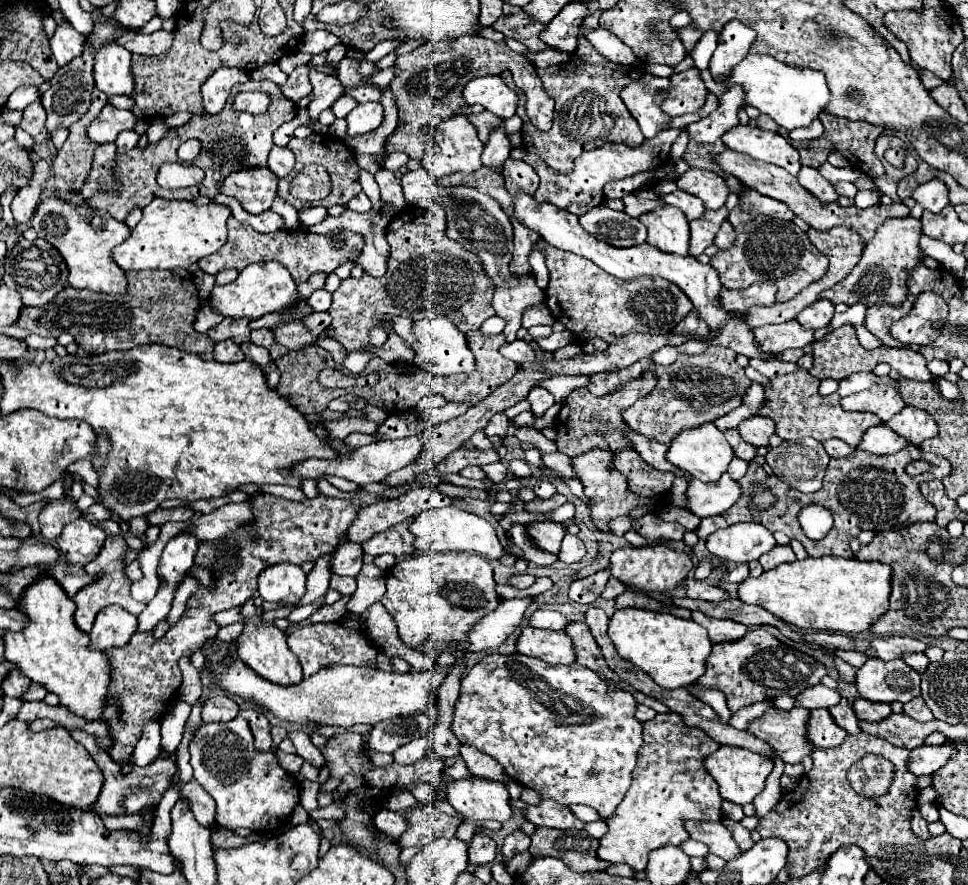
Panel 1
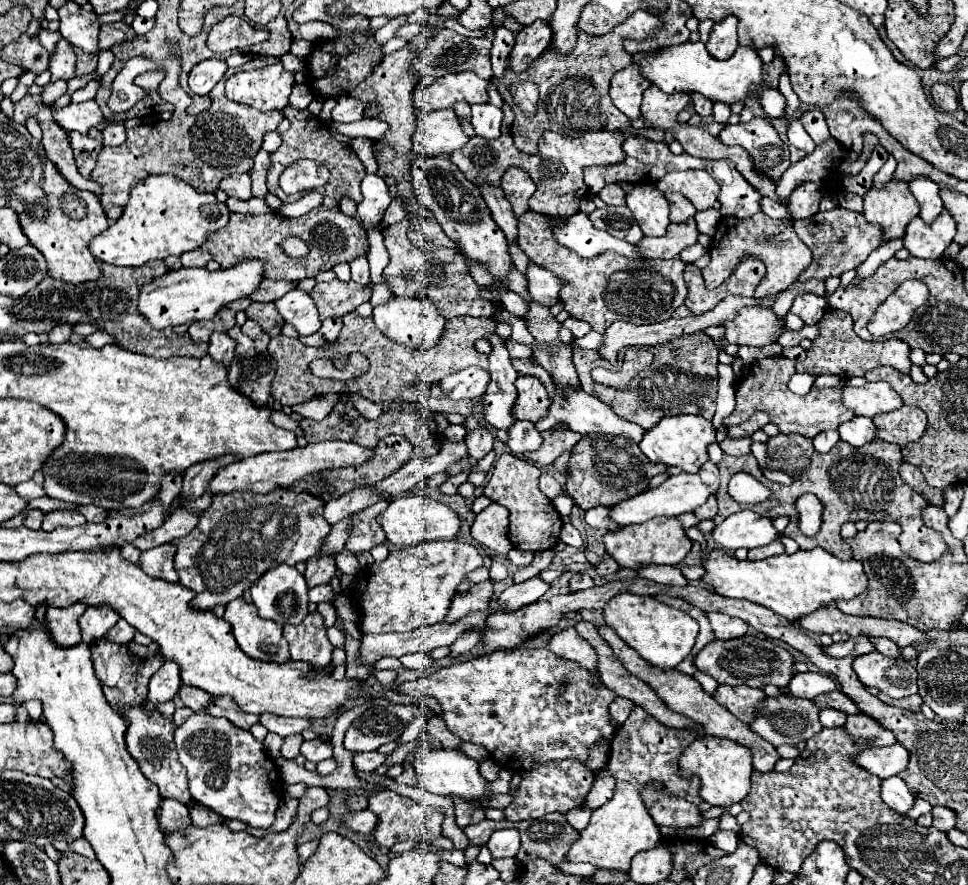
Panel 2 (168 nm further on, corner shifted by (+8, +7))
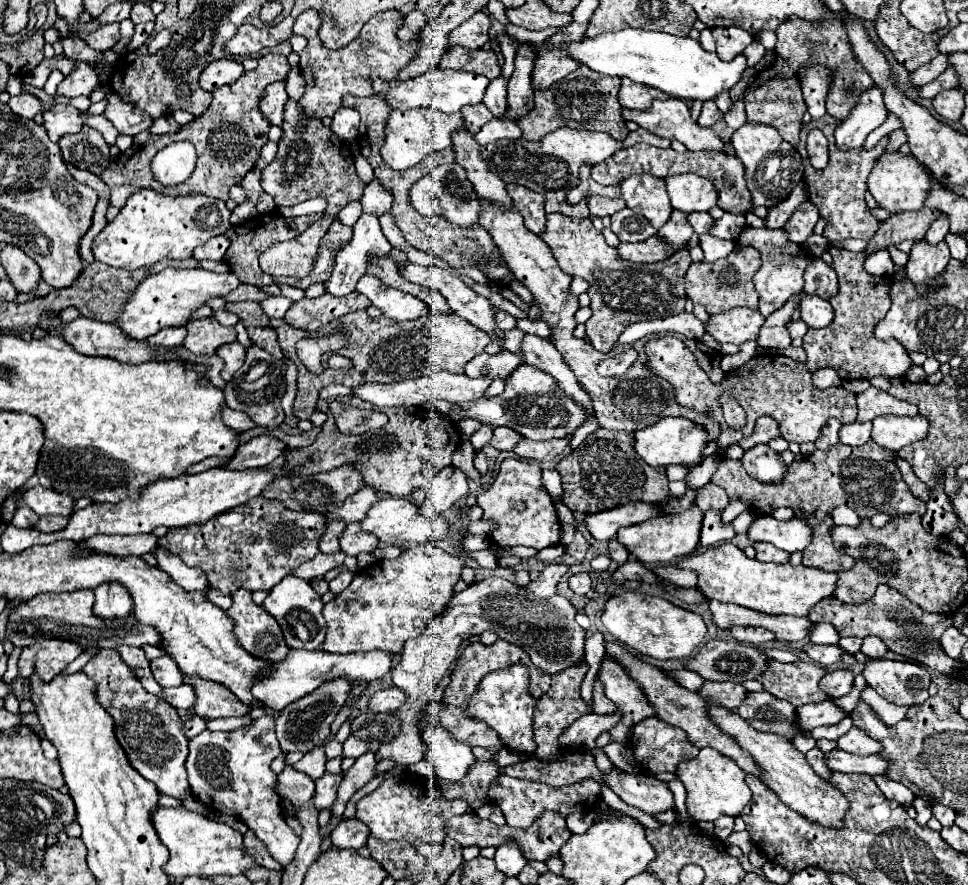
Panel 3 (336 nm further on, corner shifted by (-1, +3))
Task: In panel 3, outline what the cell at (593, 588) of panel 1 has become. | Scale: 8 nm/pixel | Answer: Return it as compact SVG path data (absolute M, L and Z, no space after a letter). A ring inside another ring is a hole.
M574 574L570 580L568 580L568 584L570 584L570 588L574 590L574 594L582 594L582 596L586 596L586 594L590 594L592 592L592 578L590 578L590 574Z

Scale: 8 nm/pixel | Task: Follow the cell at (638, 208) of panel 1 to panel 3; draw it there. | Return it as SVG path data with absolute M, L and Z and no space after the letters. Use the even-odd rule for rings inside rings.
M592 196L590 200L588 200L588 206L590 206L590 214L598 214L598 216L612 216L614 212L618 212L618 210L622 210L626 204L624 204L624 200L622 198L604 198L604 196Z

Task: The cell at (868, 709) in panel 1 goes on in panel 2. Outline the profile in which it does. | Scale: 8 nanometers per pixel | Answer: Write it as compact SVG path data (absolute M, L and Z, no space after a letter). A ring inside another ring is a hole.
M833 690L833 692L827 692L827 694L819 694L811 700L819 710L825 710L825 708L833 708L833 710L841 710L845 714L855 714L859 712L855 708L855 704L851 704L851 700L847 700L847 696L843 696L843 692L839 690Z

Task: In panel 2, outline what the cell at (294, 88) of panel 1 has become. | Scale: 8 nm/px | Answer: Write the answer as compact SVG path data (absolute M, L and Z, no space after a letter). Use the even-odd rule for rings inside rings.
M273 64L273 66L265 66L259 70L251 70L251 72L239 72L235 76L231 76L227 80L227 98L251 108L257 108L261 112L267 110L281 110L287 106L287 98L291 94L295 76L291 72L285 72L281 64Z

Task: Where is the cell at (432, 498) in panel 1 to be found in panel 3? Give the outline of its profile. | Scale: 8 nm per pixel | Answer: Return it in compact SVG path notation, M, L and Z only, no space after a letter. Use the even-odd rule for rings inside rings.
M340 550L340 552L334 552L334 554L324 554L324 552L318 552L312 560L304 562L300 568L296 568L296 574L294 576L300 576L304 580L312 580L314 576L324 576L328 570L336 568L336 566L342 566L346 554Z

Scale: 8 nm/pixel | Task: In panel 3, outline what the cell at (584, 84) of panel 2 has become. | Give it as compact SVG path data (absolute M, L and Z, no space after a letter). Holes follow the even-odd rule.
M580 66L576 72L568 74L564 80L552 84L552 88L536 88L534 90L534 108L524 114L516 124L522 130L522 138L528 142L542 140L548 132L558 130L560 126L576 128L576 130L598 130L606 132L616 140L624 140L628 136L626 120L622 116L622 106L618 102L620 78L600 76L590 68Z

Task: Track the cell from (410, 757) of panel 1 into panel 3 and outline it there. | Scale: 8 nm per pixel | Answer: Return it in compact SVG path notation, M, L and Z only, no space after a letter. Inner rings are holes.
M366 752L362 754L356 764L346 770L342 774L342 782L340 782L340 788L338 788L338 798L336 798L336 804L332 806L332 814L334 816L342 816L344 810L346 810L346 804L348 800L362 788L366 786L372 778L376 776L376 758L372 752Z

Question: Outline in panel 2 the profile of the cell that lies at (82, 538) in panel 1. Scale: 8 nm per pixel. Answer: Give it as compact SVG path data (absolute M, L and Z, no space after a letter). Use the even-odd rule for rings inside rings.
M51 510L45 514L41 528L51 532L57 526L79 526L83 524L85 516L81 516L77 510Z

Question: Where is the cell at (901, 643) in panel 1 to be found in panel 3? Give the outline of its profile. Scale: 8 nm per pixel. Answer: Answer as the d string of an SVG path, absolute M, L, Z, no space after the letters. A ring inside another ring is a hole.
M808 644L804 652L820 666L830 668L830 666L840 666L842 656L846 654L838 644L828 644L828 646L818 646L818 644Z

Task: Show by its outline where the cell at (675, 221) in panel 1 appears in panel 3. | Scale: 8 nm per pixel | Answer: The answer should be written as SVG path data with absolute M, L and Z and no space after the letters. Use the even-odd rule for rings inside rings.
M630 176L620 182L622 198L626 206L634 212L640 212L648 218L648 222L660 230L664 222L668 222L672 214L672 206L668 200L666 184L656 176Z

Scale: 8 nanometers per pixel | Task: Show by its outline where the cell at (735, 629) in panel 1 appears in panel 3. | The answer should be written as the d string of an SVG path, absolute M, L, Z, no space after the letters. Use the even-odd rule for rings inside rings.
M736 626L730 628L730 634L734 640L742 644L762 644L768 640L774 640L774 634L764 630L764 628L752 628L752 626Z

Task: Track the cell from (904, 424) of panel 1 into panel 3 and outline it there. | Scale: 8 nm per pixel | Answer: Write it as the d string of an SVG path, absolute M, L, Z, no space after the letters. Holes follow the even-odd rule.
M920 414L916 416L878 416L874 422L872 440L888 450L898 452L900 448L914 444L928 434L928 420Z

